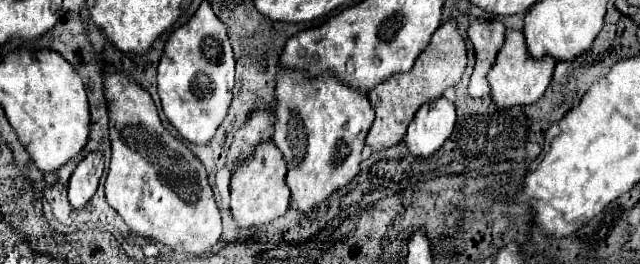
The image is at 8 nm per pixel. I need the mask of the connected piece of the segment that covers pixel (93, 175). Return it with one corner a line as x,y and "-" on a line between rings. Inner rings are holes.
90,153
76,165
76,171
72,173
68,183
68,199
74,209
82,209
94,197
102,173
104,173
102,153

